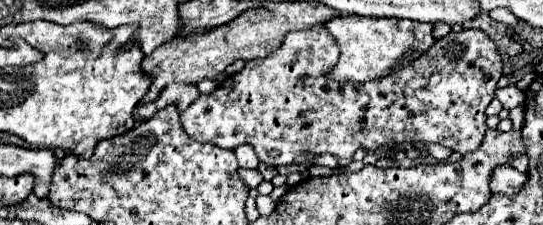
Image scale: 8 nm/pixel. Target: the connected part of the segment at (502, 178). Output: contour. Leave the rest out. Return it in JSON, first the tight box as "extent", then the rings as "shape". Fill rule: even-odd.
{"extent":[490,167,526,195],"shape":[[[496,167],[494,175],[490,177],[490,191],[492,193],[506,193],[506,195],[516,195],[526,181],[526,173],[516,171],[514,167]]]}

